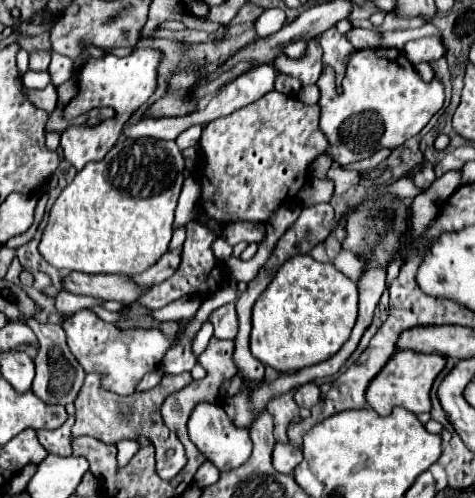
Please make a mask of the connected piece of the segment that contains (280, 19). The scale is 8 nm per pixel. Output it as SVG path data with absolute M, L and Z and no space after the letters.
M278 8L268 9L255 22L257 35L267 37L267 35L276 33L283 27L285 21L285 11Z

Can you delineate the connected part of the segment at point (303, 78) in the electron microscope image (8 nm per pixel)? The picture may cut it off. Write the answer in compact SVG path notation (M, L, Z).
M311 39L307 47L307 55L303 59L295 61L289 59L287 55L281 55L279 59L275 59L273 65L279 67L283 73L299 79L301 85L311 85L321 75L321 45L315 39Z

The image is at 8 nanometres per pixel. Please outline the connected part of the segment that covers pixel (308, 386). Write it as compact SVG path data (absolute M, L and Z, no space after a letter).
M305 383L293 393L293 399L299 407L311 409L319 401L319 387L315 383Z

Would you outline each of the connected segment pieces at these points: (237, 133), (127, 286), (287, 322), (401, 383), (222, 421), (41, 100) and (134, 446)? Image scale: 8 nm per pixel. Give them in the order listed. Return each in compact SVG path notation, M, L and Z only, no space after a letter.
M275 89L263 95L263 99L251 103L251 107L243 107L243 111L235 111L235 115L211 121L203 129L199 141L199 149L203 155L203 163L199 169L199 203L203 215L219 225L229 225L237 221L265 223L267 217L285 199L293 199L299 189L309 181L309 165L317 155L325 153L327 147L329 141L319 129L319 105L305 105L295 95L285 95Z
M69 273L63 277L63 289L75 295L91 295L105 301L121 301L123 305L135 303L135 299L143 291L135 291L131 283L127 283L125 275L83 275Z
M295 255L287 259L267 289L253 305L253 329L251 329L251 353L263 365L277 369L279 373L299 371L309 365L323 363L335 355L349 339L357 319L357 285L347 279L333 263L319 263L309 255Z
M397 351L391 355L391 359L385 363L385 367L375 375L375 379L367 387L367 403L379 413L379 415L389 415L393 407L403 407L411 413L425 413L431 409L431 399L429 391L439 375L439 371L445 367L445 357L431 353L411 353L411 351Z
M199 403L187 423L189 429L189 439L197 445L197 449L209 459L213 461L221 471L239 467L241 463L245 463L251 455L251 439L249 439L249 431L247 429L239 429L235 427L229 417L225 415L223 407L217 403Z
M47 85L47 87L41 89L41 91L25 87L23 93L27 93L27 99L29 99L31 103L35 103L35 105L41 107L41 109L47 109L47 113L51 113L51 111L55 109L55 105L57 105L57 93L55 93L55 87L53 87L53 85Z
M119 441L119 443L117 443L117 449L119 449L117 461L119 461L119 467L123 467L123 465L127 465L129 459L139 451L139 443L137 443L137 441Z

